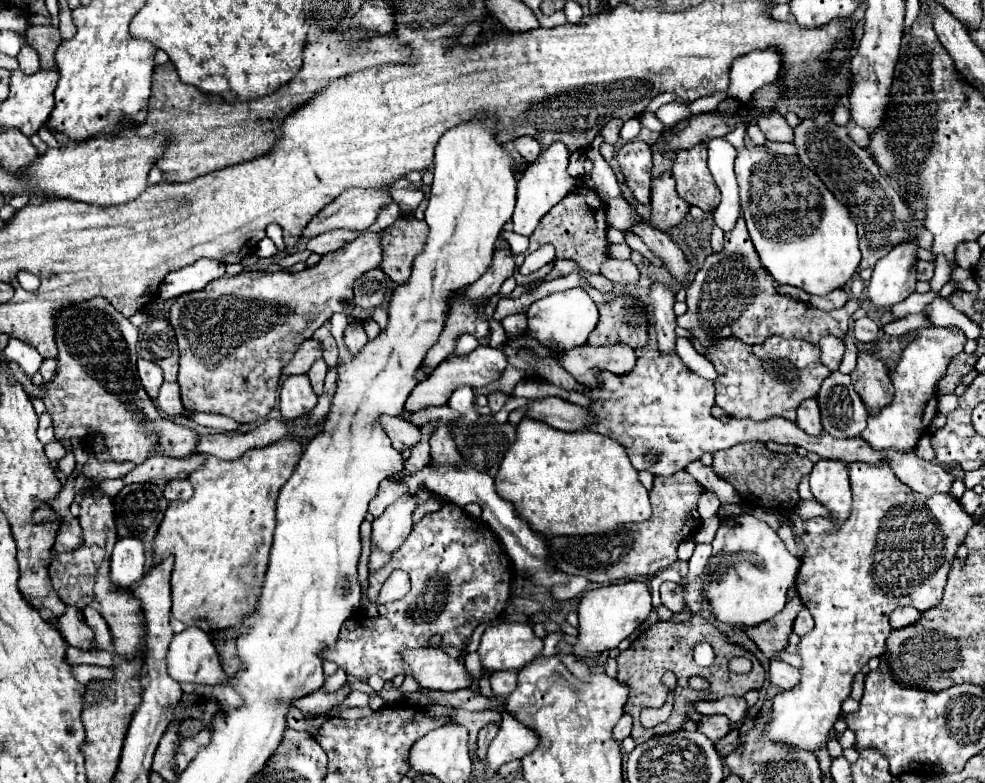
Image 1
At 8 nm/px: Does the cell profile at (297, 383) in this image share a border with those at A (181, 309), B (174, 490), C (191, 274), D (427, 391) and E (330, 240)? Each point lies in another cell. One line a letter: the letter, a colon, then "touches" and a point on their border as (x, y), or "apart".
A: touches (278, 389)
B: apart
C: apart
D: apart
E: apart

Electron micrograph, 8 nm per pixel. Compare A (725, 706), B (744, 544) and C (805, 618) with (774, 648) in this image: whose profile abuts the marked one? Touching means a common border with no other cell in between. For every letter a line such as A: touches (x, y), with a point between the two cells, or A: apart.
A: apart
B: touches (768, 619)
C: touches (795, 618)

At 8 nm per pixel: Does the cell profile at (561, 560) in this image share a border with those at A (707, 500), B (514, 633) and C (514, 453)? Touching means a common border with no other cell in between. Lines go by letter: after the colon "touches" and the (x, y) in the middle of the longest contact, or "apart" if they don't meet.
A: touches (697, 508)
B: apart
C: touches (612, 529)

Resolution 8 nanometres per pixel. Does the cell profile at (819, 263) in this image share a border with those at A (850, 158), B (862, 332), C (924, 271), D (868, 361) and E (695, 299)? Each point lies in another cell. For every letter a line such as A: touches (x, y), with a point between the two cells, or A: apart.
A: touches (838, 202)
B: apart
C: apart
D: apart
E: touches (755, 248)

